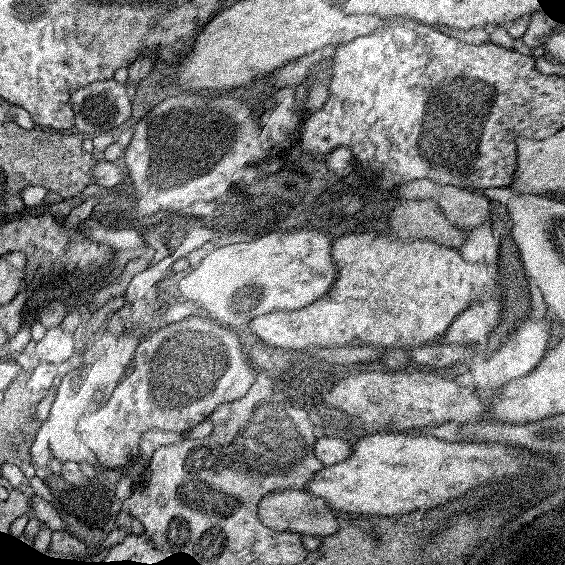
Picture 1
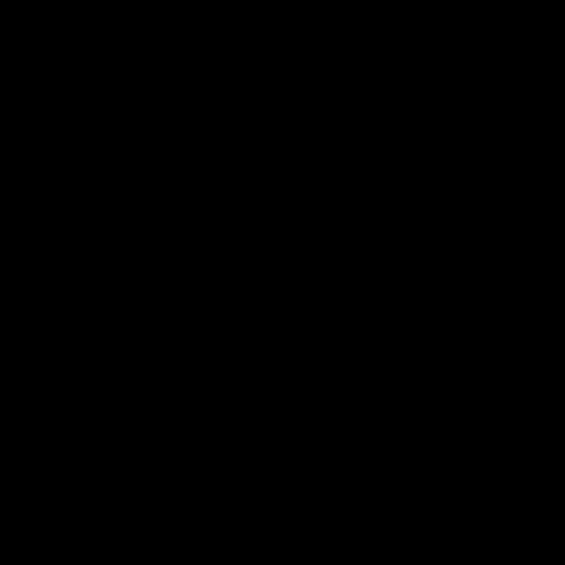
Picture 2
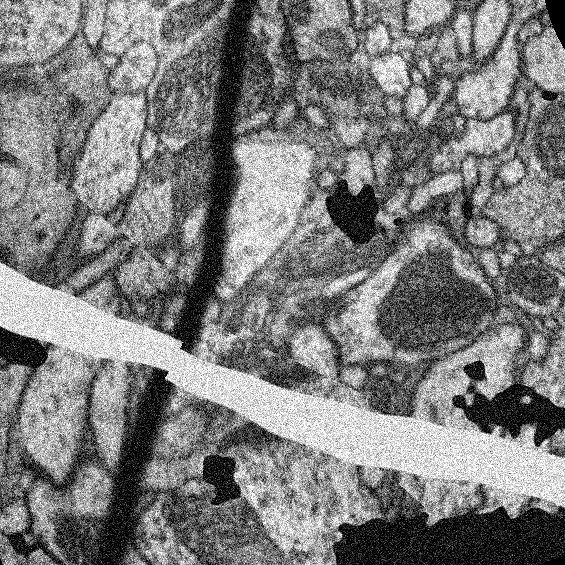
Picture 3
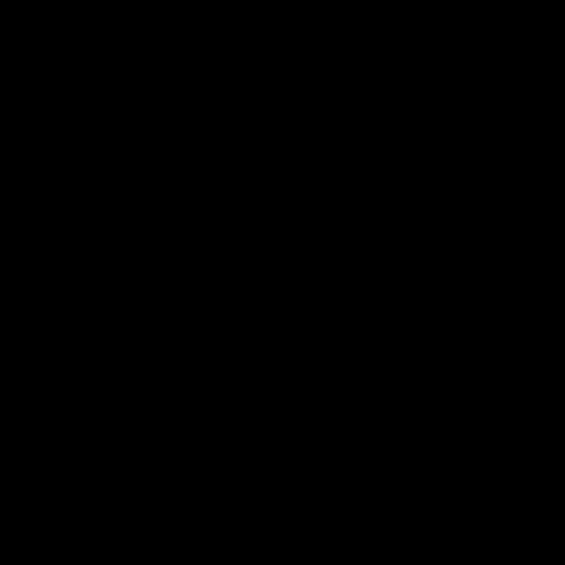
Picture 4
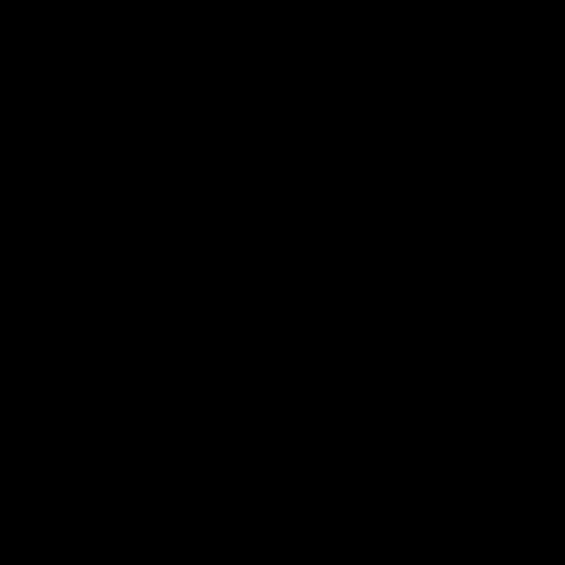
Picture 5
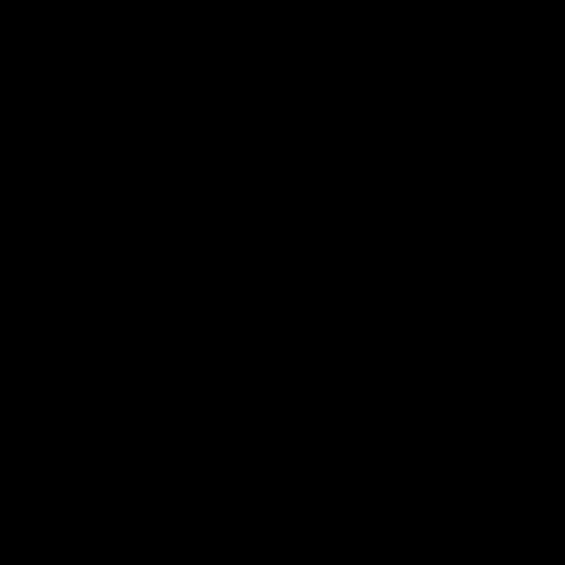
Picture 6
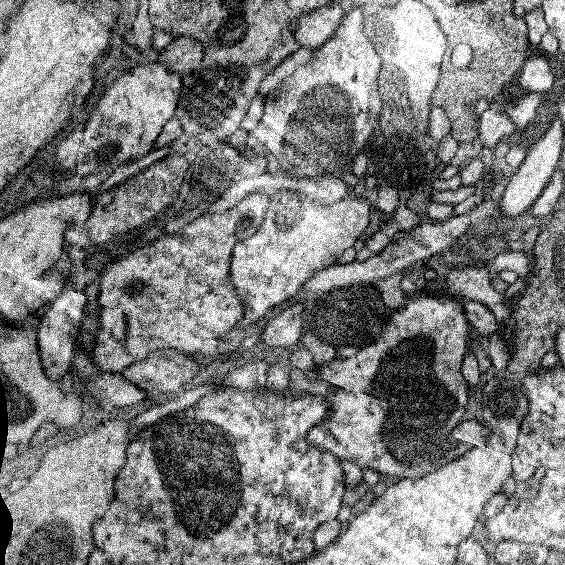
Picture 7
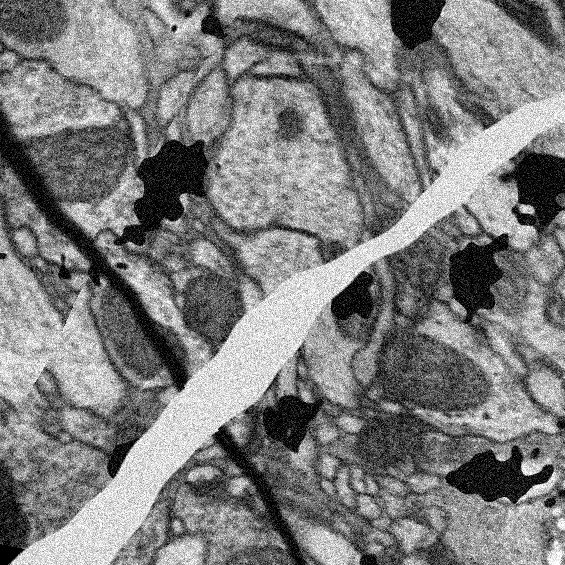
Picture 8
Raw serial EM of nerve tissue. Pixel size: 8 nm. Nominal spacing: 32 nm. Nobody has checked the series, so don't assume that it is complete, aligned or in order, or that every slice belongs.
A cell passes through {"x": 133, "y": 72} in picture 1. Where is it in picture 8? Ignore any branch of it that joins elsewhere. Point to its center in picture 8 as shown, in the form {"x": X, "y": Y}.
{"x": 47, "y": 385}

